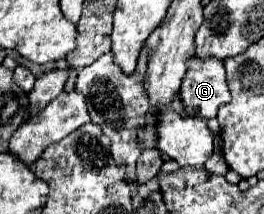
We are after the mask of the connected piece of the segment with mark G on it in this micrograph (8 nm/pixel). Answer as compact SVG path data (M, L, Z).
M193 57L187 63L187 73L181 83L181 97L189 115L211 119L217 115L219 107L231 101L225 67L221 59L199 59Z

